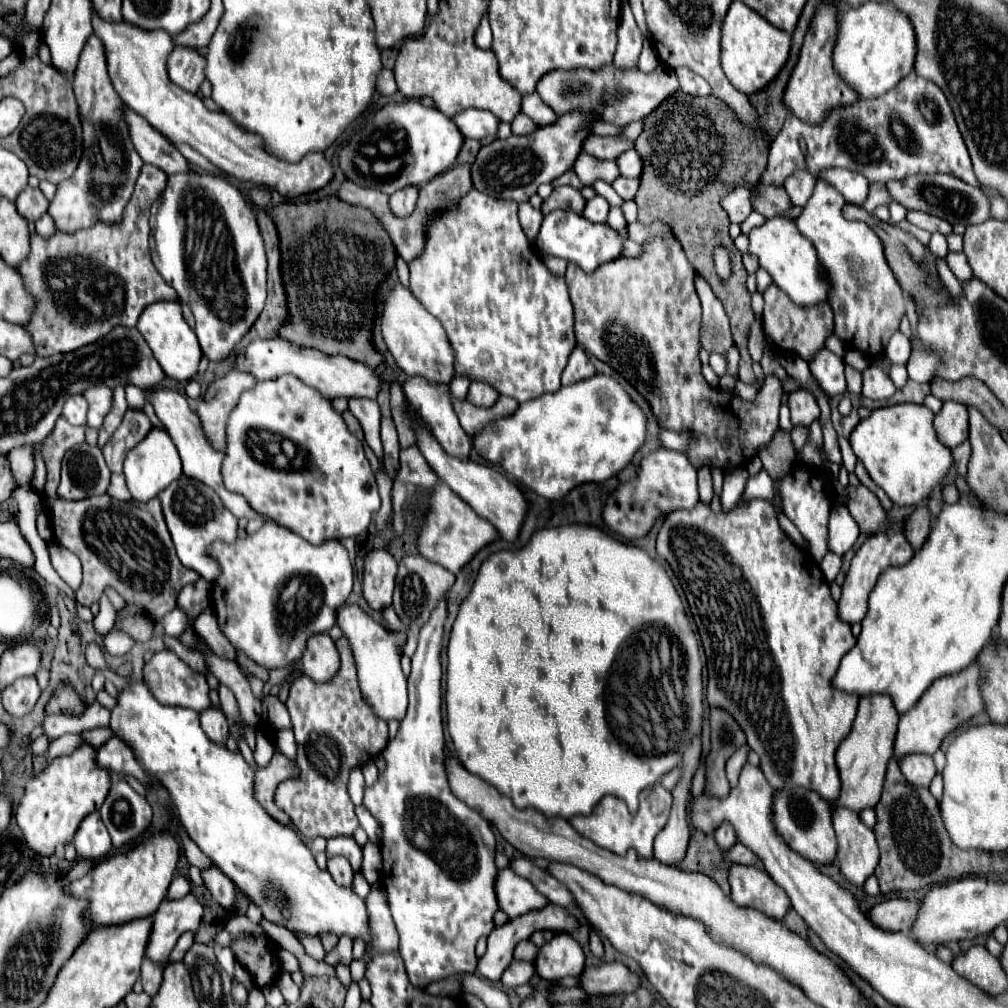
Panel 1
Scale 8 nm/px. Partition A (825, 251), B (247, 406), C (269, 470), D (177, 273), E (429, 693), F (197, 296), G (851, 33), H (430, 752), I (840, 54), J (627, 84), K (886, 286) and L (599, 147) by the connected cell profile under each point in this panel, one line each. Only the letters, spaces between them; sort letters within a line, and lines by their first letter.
A K
B C
D F
E H
G I
J
L

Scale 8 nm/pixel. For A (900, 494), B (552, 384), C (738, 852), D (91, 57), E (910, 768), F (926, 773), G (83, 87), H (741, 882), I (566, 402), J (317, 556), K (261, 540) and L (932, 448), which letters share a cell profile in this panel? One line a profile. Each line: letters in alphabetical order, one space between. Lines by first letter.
A L
B
C
D G
E F
H
I
J K

